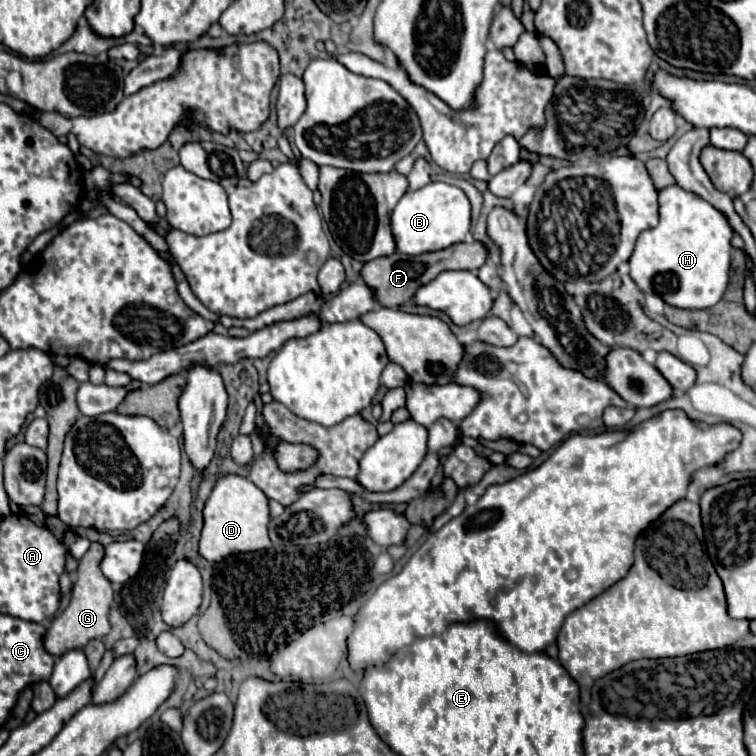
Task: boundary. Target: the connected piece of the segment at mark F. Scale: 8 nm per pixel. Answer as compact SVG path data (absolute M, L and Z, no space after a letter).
M472 241L472 243L456 243L450 245L446 249L440 251L432 251L432 253L422 253L416 257L404 255L404 253L394 253L390 257L378 257L370 263L364 265L362 269L362 277L368 285L374 285L374 289L378 289L378 303L386 305L386 307L400 307L404 303L408 303L416 291L426 285L428 281L432 281L434 277L438 277L442 271L448 269L468 269L468 271L478 271L488 257L488 249L480 241Z

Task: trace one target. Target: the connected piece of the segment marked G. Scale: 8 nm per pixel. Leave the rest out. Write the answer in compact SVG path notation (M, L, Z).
M92 543L90 549L86 551L86 555L78 561L78 577L72 587L70 603L60 615L56 615L52 619L52 623L44 635L44 649L54 657L60 657L62 653L66 653L70 649L80 649L88 641L100 639L110 631L108 611L112 605L112 585L110 585L110 581L106 581L106 577L102 577L102 571L98 569L98 565L102 561L102 553L104 553L104 547L100 543Z

